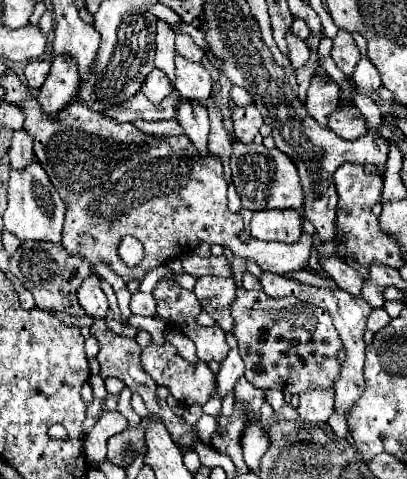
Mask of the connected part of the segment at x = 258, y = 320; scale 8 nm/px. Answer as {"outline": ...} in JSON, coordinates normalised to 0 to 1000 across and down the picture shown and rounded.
{"outline":[[[582,601],[568,660],[587,739],[602,756],[602,789],[622,806],[744,823],[759,810],[808,810],[833,789],[838,756],[823,739],[838,710],[794,643],[725,626],[725,618],[666,622],[646,605]]]}

